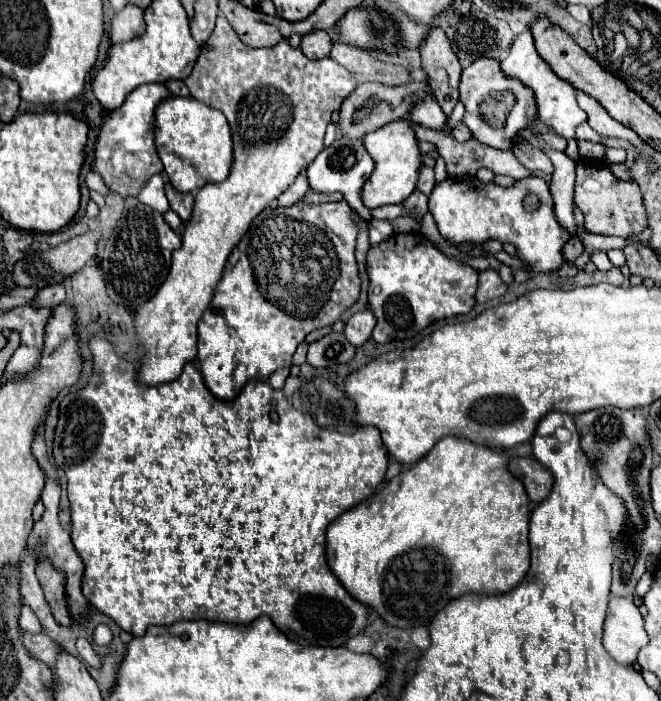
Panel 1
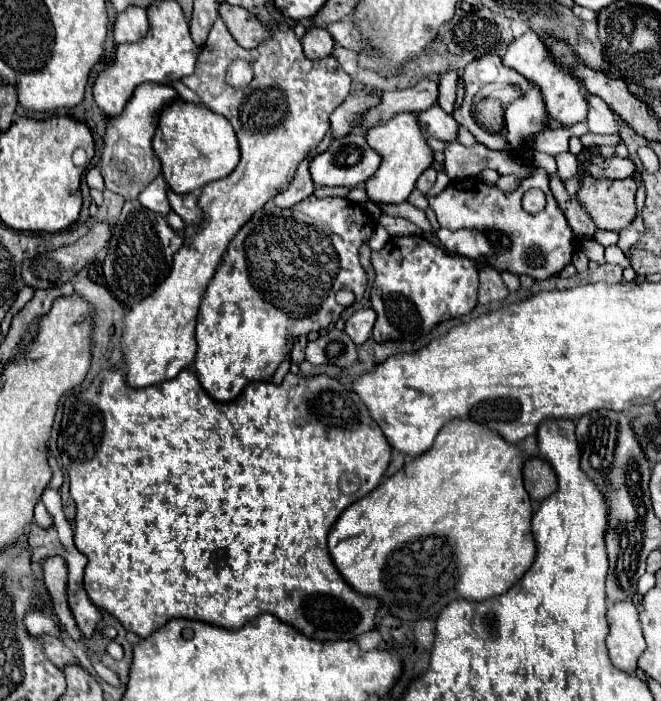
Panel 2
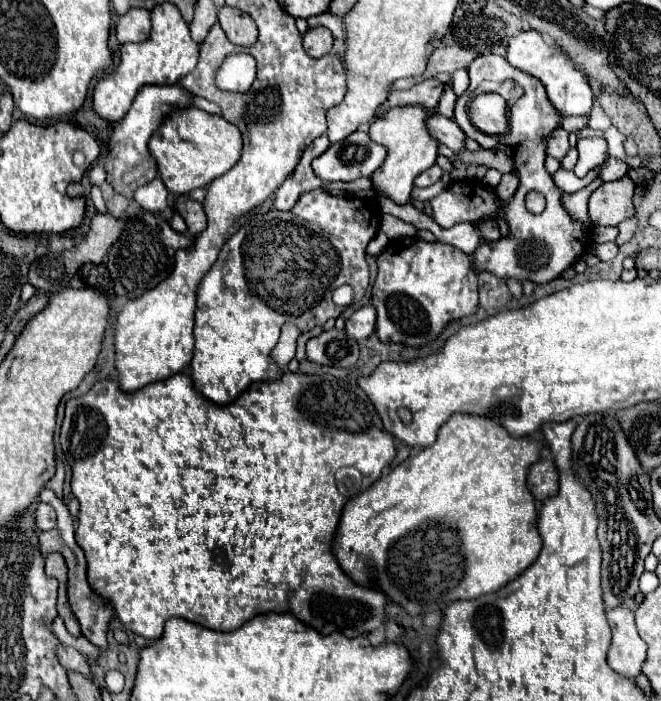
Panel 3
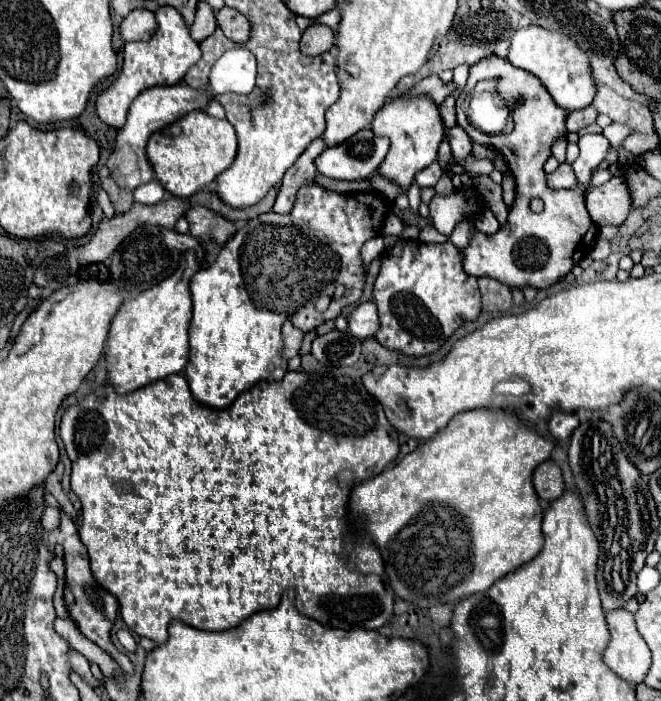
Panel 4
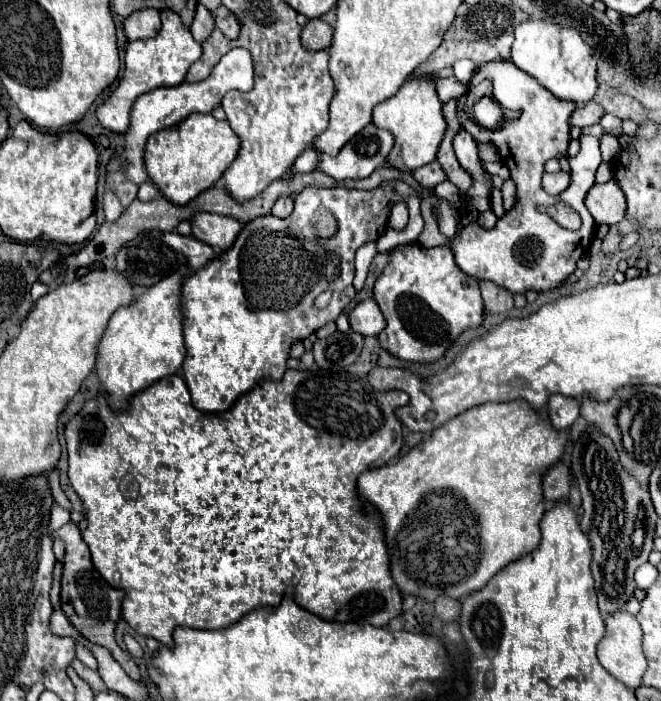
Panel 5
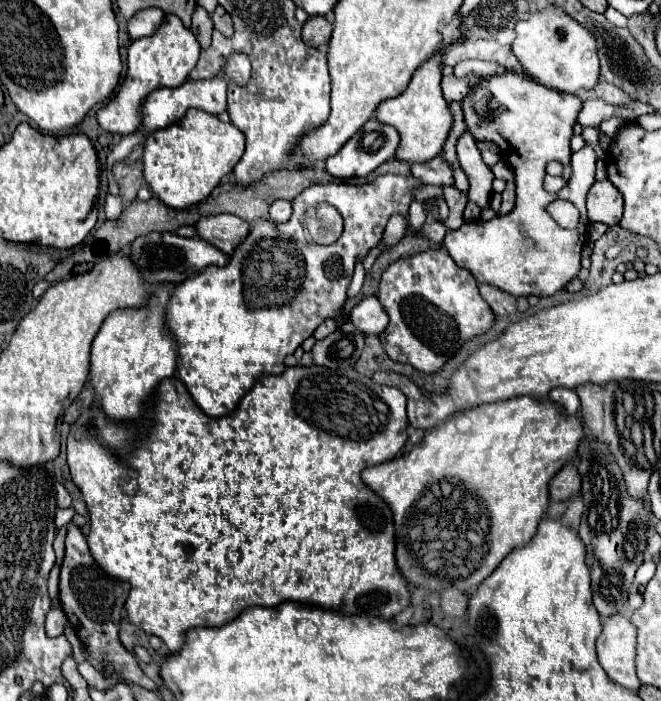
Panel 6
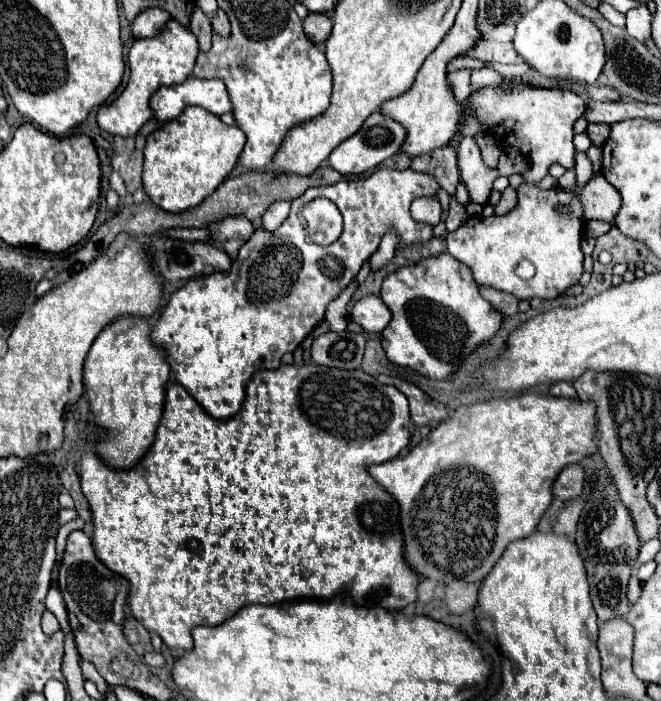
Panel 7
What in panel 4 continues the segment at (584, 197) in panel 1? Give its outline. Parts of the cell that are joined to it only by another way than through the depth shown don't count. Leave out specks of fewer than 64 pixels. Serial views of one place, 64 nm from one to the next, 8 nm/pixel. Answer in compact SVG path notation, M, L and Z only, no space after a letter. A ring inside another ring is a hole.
M624 176L610 178L606 184L590 190L586 196L586 208L594 224L620 226L632 210L632 198Z

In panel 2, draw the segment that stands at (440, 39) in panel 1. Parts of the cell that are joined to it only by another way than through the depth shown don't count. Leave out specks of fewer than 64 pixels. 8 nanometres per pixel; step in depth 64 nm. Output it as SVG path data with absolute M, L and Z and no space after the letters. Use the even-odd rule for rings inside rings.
M450 68L440 74L440 78L438 78L438 106L446 114L452 114L452 110L454 110L456 86L458 86L458 70L456 68Z

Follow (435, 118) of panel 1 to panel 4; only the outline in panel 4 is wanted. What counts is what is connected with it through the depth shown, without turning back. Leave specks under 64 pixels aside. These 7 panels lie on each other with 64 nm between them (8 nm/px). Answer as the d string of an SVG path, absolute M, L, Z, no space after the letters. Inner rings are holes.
M460 126L446 128L446 136L448 136L448 144L450 144L454 156L458 156L458 158L466 158L466 156L470 156L472 140L468 138L468 134L466 134Z

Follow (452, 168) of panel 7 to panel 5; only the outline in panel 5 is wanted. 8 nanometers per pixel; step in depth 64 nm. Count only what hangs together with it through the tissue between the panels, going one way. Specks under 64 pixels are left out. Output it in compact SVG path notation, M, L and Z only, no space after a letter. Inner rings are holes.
M436 160L426 164L426 166L422 166L422 168L416 168L412 174L424 188L434 188L436 184L446 180L446 174L444 174L444 170L440 168L440 164Z

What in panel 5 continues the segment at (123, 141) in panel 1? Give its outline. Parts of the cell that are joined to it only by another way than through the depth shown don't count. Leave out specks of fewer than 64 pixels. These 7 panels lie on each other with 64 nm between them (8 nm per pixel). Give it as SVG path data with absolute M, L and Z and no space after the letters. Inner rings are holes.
M236 48L236 50L230 50L228 54L222 56L222 60L214 66L212 74L198 82L198 84L188 84L188 82L182 82L178 86L170 86L170 88L156 88L156 90L150 90L146 94L142 94L134 106L132 106L132 112L130 112L130 126L124 134L124 148L120 152L116 152L112 156L112 160L118 160L118 162L124 162L124 174L126 178L132 182L132 184L144 184L148 182L148 172L146 172L146 166L144 166L144 146L146 146L146 140L150 134L162 130L162 128L170 128L174 124L178 124L180 120L184 120L188 114L192 112L212 112L222 96L228 92L228 90L238 90L238 92L250 92L254 88L254 62L252 62L252 54L244 48Z

